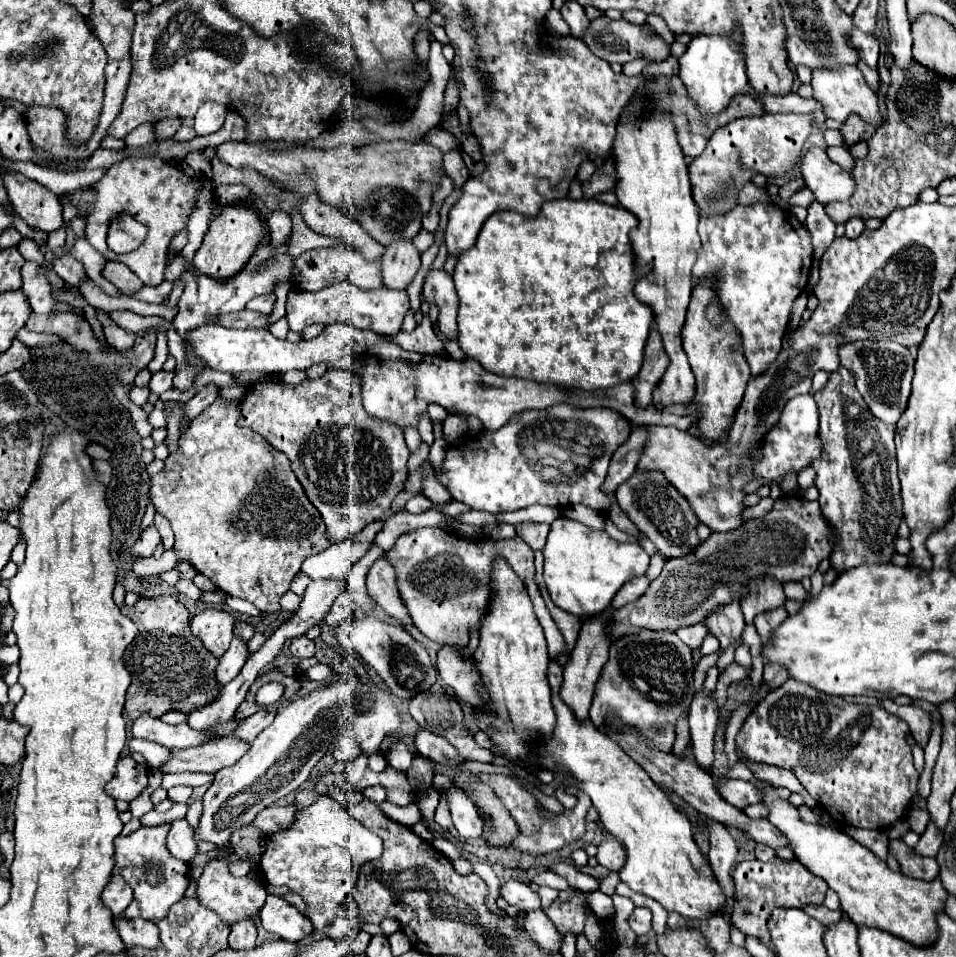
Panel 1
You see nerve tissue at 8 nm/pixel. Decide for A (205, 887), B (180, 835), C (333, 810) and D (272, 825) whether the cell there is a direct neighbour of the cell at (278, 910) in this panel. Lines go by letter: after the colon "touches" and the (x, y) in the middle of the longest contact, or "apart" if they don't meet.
A: touches (264, 903)
B: apart
C: touches (311, 922)
D: apart

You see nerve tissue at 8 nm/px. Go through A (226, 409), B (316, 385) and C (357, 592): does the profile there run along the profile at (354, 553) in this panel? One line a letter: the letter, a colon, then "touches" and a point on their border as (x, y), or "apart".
A: touches (312, 555)
B: touches (357, 533)
C: touches (358, 560)

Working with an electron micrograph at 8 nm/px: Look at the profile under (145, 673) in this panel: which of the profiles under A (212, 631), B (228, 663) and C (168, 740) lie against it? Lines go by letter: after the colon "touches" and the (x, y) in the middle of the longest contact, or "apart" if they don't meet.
A: touches (200, 639)
B: touches (215, 674)
C: touches (149, 713)

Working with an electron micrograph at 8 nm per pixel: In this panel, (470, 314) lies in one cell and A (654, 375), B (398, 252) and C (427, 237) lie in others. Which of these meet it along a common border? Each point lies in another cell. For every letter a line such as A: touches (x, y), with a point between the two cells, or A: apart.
A: touches (644, 348)
B: apart
C: apart

